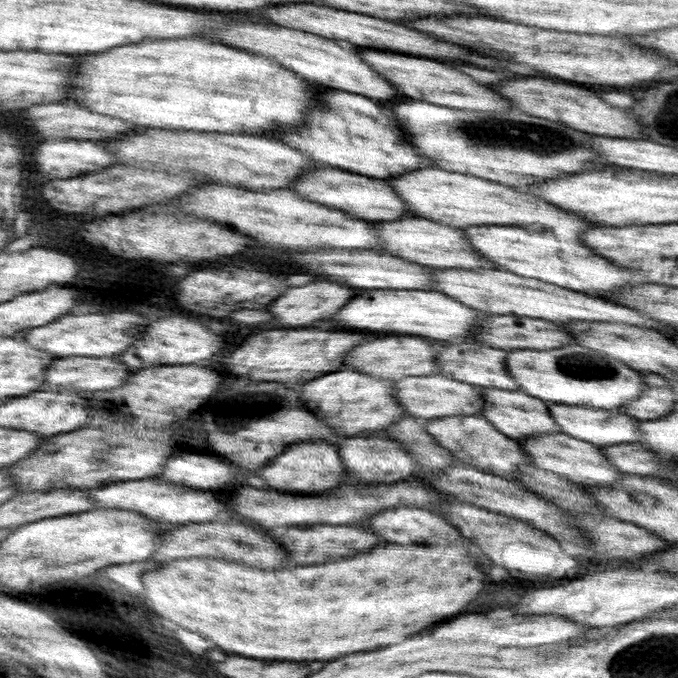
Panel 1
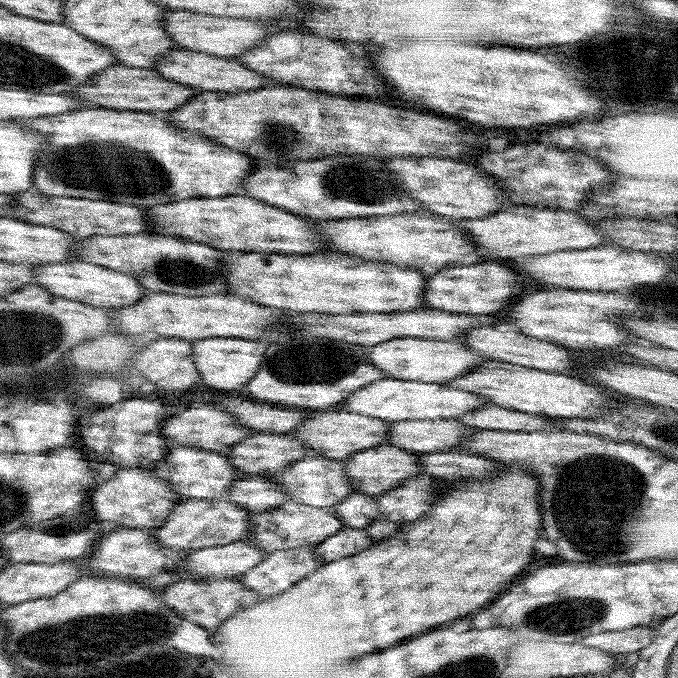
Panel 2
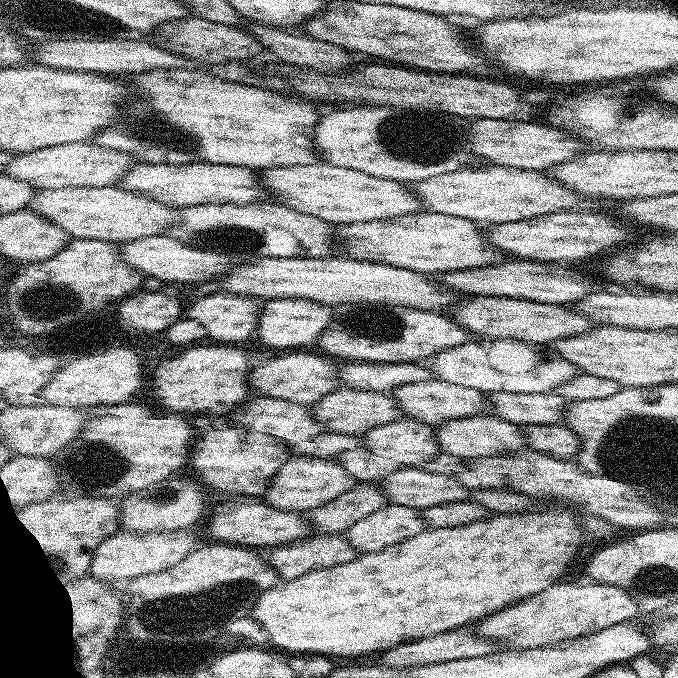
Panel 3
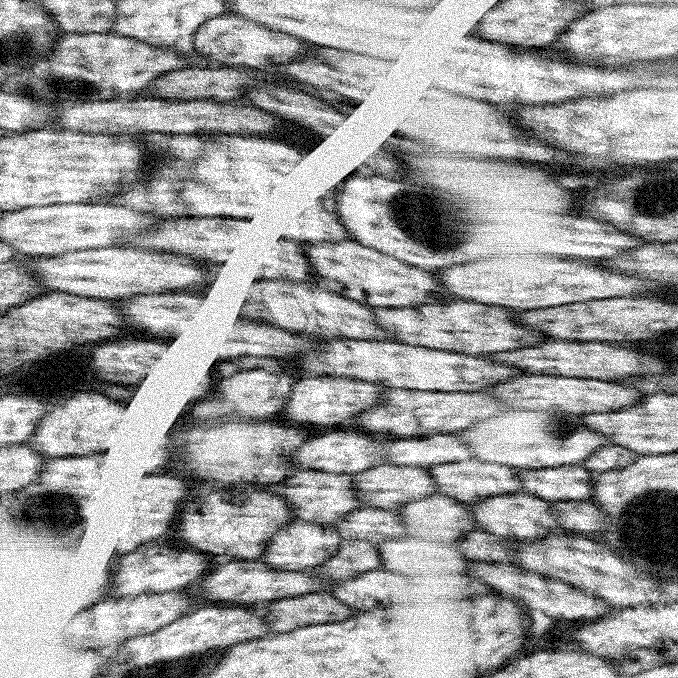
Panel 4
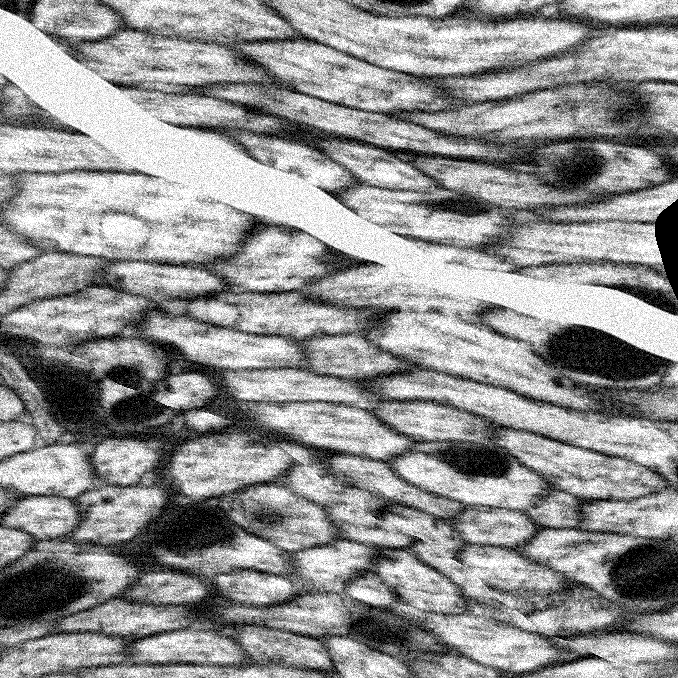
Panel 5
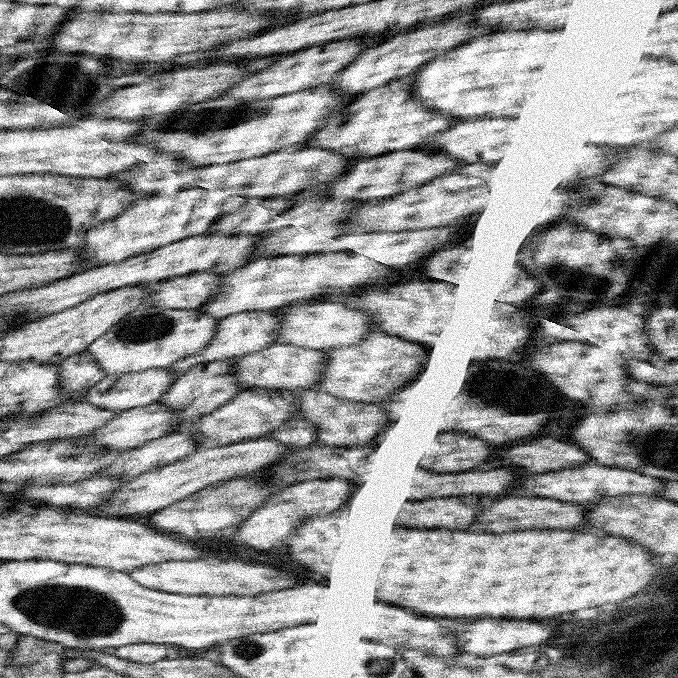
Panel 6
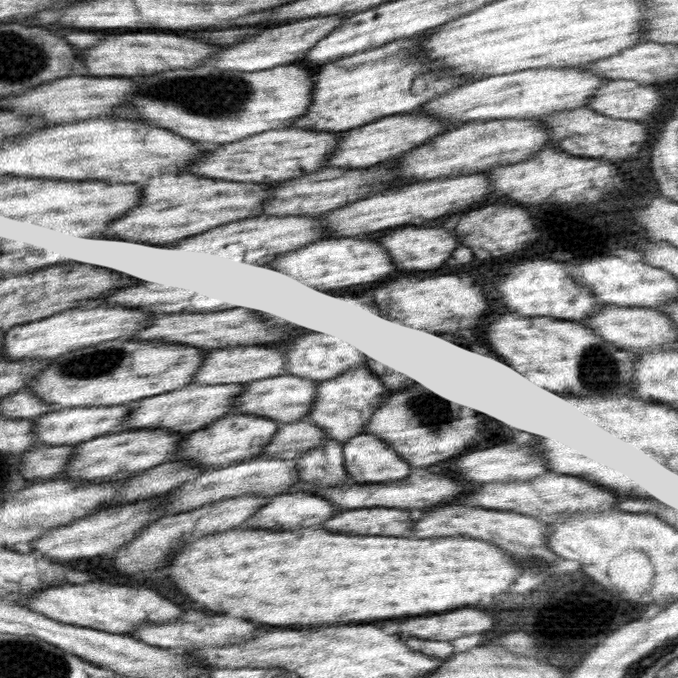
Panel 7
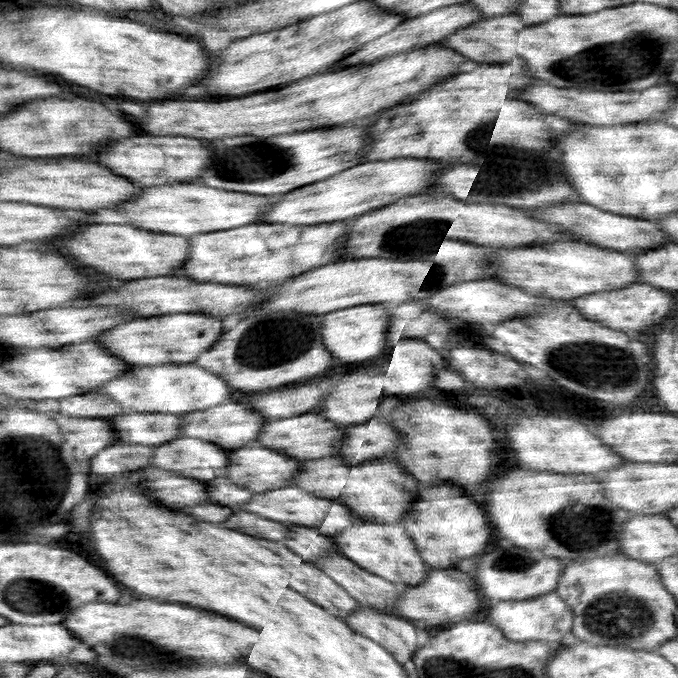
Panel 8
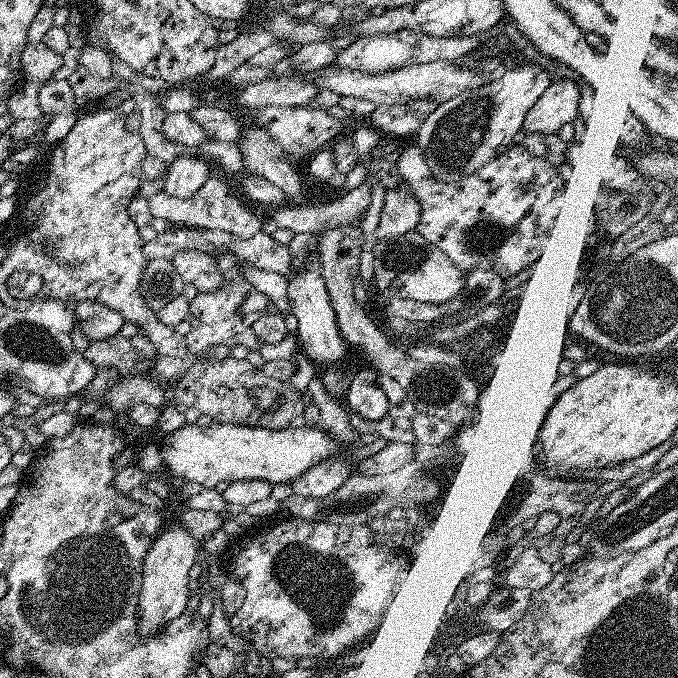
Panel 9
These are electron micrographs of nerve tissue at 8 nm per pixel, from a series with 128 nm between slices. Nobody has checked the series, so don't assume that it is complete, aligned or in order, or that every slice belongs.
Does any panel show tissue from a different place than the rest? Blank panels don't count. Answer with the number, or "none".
9

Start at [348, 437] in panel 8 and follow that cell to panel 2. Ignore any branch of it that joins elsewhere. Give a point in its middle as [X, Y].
[201, 474]

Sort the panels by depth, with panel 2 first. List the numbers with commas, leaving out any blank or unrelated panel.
2, 8, 3, 4, 7, 1, 6, 5

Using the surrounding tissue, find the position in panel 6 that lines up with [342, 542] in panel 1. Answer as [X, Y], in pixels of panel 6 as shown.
[440, 515]

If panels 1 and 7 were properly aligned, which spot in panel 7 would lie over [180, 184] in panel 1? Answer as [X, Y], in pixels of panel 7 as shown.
[511, 123]

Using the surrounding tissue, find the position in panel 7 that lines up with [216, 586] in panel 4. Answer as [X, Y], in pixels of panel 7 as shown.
[469, 490]

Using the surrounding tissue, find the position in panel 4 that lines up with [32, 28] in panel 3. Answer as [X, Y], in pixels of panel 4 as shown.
[9, 94]

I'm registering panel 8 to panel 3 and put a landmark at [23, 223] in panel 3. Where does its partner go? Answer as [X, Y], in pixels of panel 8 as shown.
[613, 286]

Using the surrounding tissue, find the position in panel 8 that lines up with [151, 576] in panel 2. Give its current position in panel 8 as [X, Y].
[445, 625]

